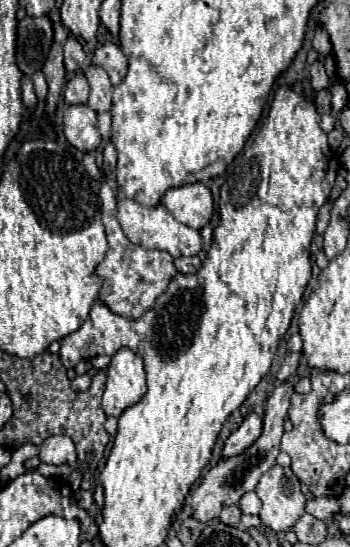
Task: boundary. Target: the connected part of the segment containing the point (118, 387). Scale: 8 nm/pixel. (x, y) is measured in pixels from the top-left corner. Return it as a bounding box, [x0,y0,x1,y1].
[102,347,146,417]

